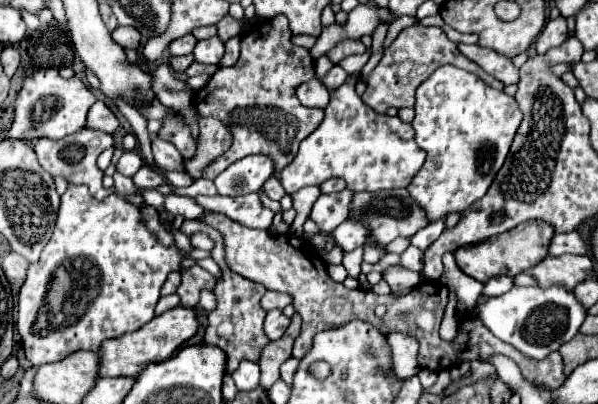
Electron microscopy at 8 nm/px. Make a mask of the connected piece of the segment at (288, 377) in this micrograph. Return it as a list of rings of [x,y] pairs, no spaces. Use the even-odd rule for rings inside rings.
[[[291,356],[287,362],[283,362],[281,364],[281,378],[283,378],[283,382],[291,388],[291,382],[293,382],[293,376],[295,376],[295,370],[297,370],[297,366],[299,366],[299,358],[295,358],[295,356]]]

